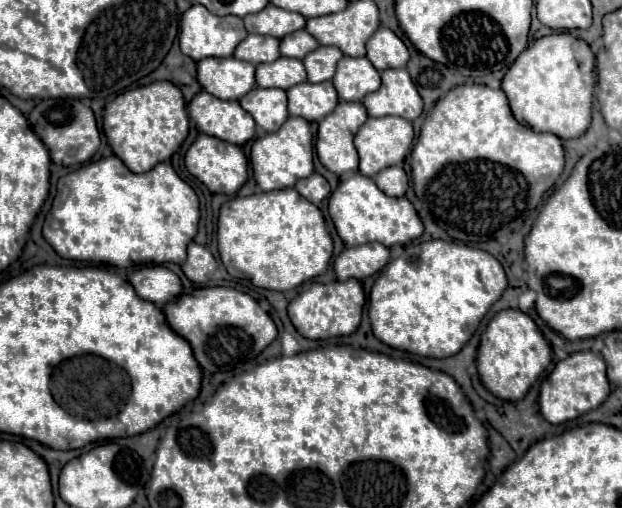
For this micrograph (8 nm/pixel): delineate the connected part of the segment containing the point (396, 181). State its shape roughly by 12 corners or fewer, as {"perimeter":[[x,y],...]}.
{"perimeter":[[386,167],[374,183],[390,197],[404,197],[408,175],[402,167]]}

